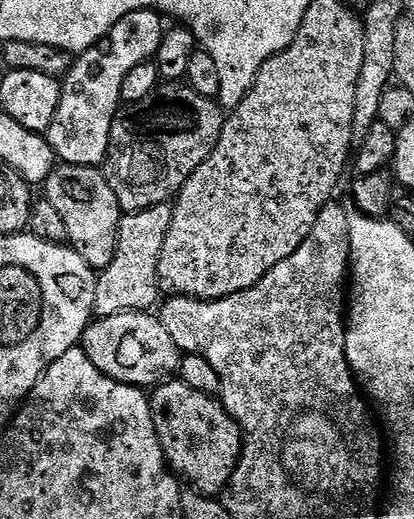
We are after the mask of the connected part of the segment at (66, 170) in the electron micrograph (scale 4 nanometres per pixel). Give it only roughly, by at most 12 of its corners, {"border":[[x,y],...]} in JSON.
{"border":[[54,167],[44,199],[97,274],[117,253],[123,215],[97,168]]}

